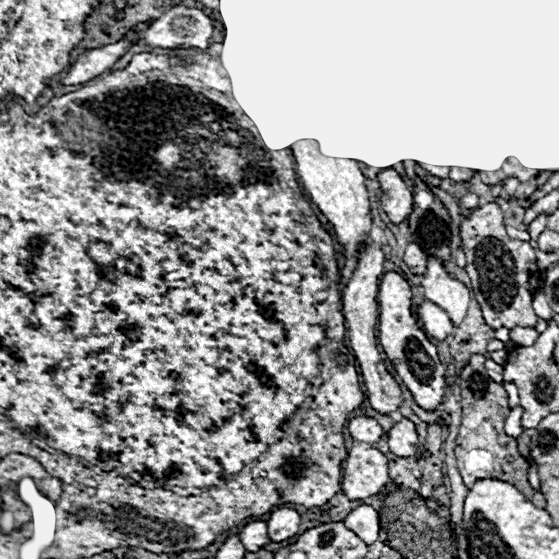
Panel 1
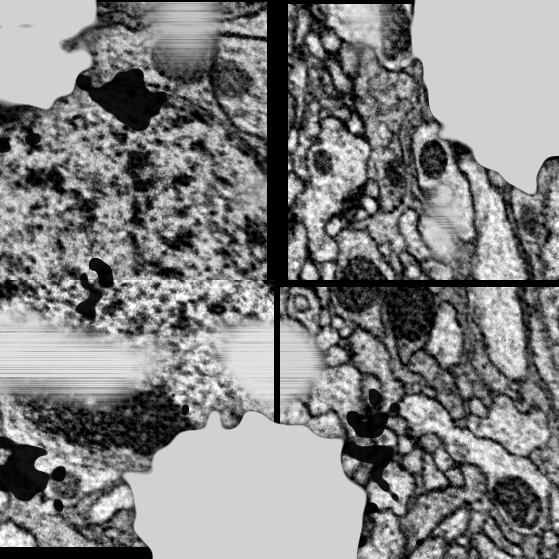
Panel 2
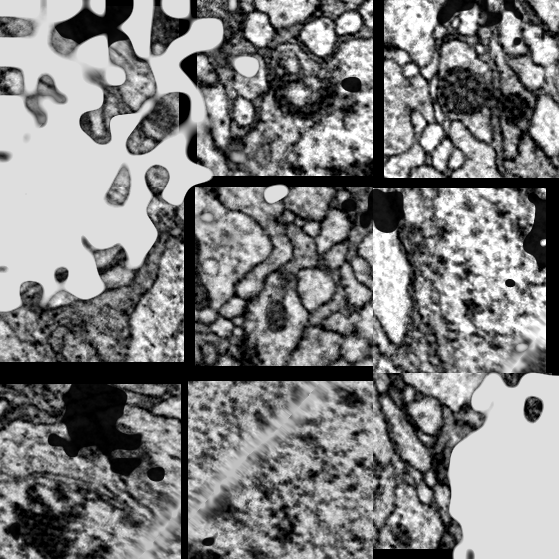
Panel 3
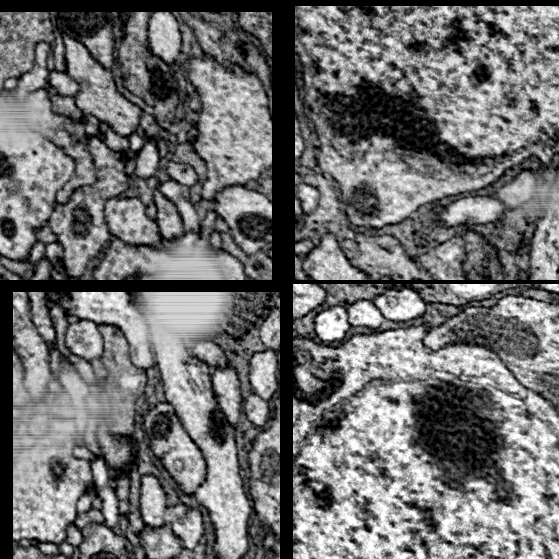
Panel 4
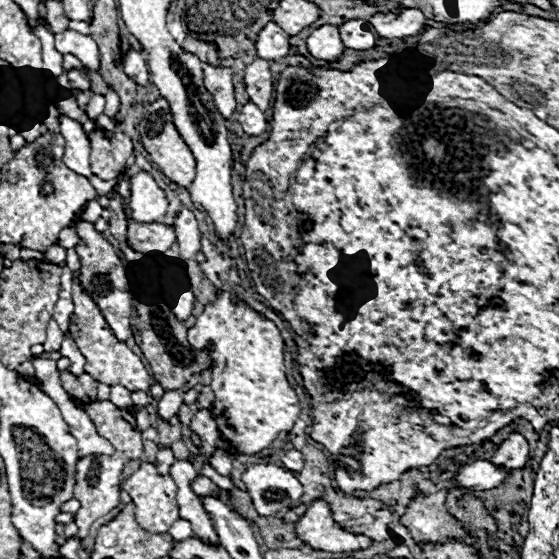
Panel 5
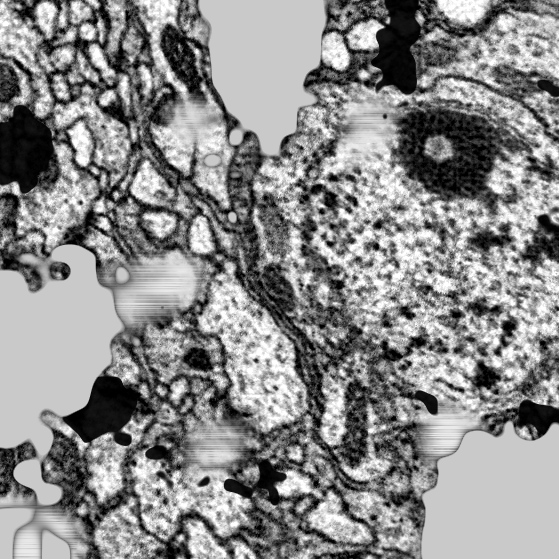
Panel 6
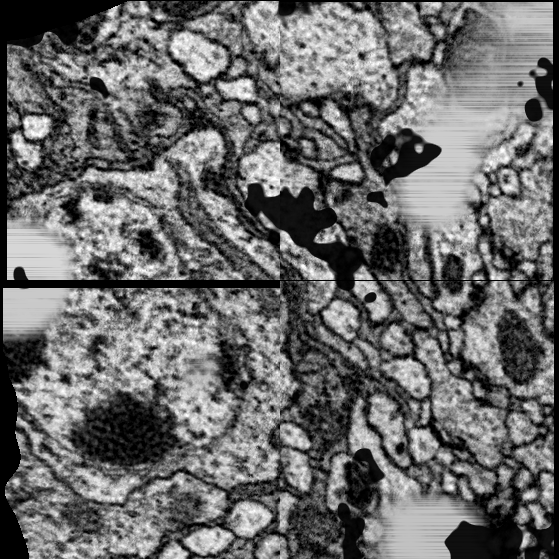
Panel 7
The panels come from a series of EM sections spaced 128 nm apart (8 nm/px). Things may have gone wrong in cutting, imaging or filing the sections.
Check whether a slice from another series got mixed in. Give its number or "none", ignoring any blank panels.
none

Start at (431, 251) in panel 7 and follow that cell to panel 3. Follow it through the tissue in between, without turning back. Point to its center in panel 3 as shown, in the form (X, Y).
(303, 195)

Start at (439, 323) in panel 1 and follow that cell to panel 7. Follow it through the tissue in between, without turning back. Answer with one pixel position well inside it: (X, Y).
(340, 315)

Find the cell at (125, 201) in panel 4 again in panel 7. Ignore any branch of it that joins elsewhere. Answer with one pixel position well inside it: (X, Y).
(318, 47)

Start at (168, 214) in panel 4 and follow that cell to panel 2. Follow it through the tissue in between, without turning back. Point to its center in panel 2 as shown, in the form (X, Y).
(435, 481)

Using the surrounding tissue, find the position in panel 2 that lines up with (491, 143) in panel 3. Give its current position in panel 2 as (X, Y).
(391, 340)

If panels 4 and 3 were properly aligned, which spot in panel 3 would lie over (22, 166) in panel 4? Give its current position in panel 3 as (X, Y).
(221, 246)

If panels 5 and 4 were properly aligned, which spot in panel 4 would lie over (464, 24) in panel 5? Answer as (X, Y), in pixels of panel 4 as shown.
(477, 307)

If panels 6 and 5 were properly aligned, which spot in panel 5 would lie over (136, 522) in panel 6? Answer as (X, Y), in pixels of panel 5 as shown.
(136, 522)

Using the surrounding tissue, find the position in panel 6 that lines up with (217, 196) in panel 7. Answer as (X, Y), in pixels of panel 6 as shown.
(340, 370)

